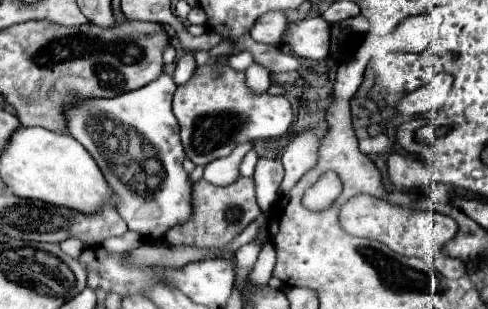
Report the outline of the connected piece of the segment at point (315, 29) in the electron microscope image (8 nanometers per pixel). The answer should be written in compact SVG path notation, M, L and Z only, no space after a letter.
M322 16L296 20L286 30L286 46L300 58L326 58L330 54L330 24Z

